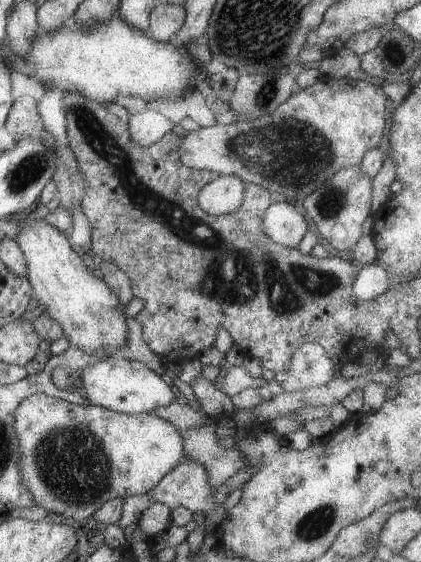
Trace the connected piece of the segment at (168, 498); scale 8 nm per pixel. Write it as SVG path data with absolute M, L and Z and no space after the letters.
M185 457L181 459L172 470L163 474L156 486L153 486L150 490L142 494L132 495L124 500L121 517L115 525L124 529L129 524L136 524L140 513L144 511L150 503L156 501L166 504L166 506L171 508L187 508L191 513L200 511L203 514L203 518L206 517L206 520L208 520L205 526L205 533L215 533L215 535L217 535L218 524L223 522L224 516L226 516L222 503L215 501L215 489L212 489L207 481L204 467Z

